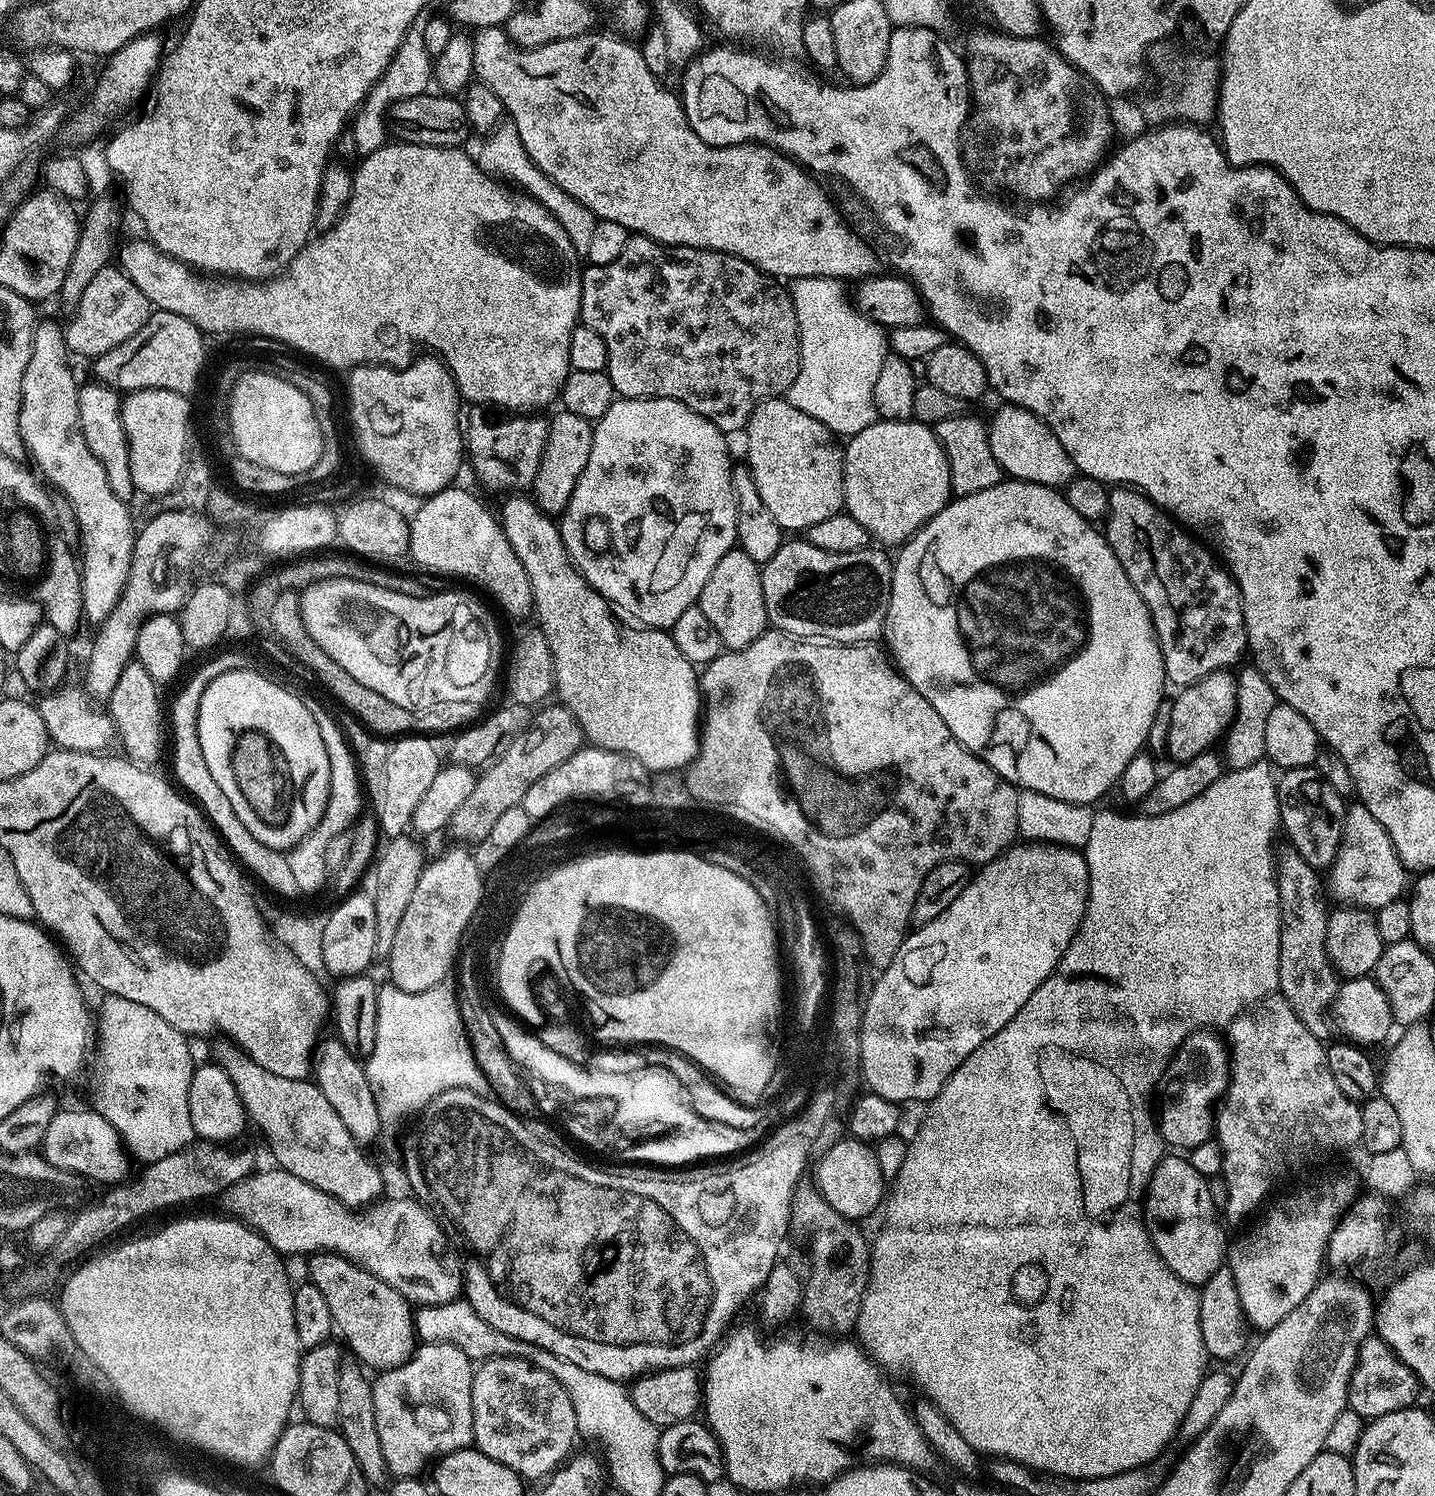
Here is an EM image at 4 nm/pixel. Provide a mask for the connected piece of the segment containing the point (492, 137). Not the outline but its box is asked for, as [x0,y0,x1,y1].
[476,122,597,255]

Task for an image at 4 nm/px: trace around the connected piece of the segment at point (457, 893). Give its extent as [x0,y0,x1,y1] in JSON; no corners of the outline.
[386,846,485,992]

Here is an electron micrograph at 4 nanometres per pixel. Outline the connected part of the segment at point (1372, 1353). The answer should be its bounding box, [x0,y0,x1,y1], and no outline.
[1348,1334,1418,1418]

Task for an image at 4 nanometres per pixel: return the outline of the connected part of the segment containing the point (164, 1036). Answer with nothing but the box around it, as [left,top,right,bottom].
[91,996,196,1165]

